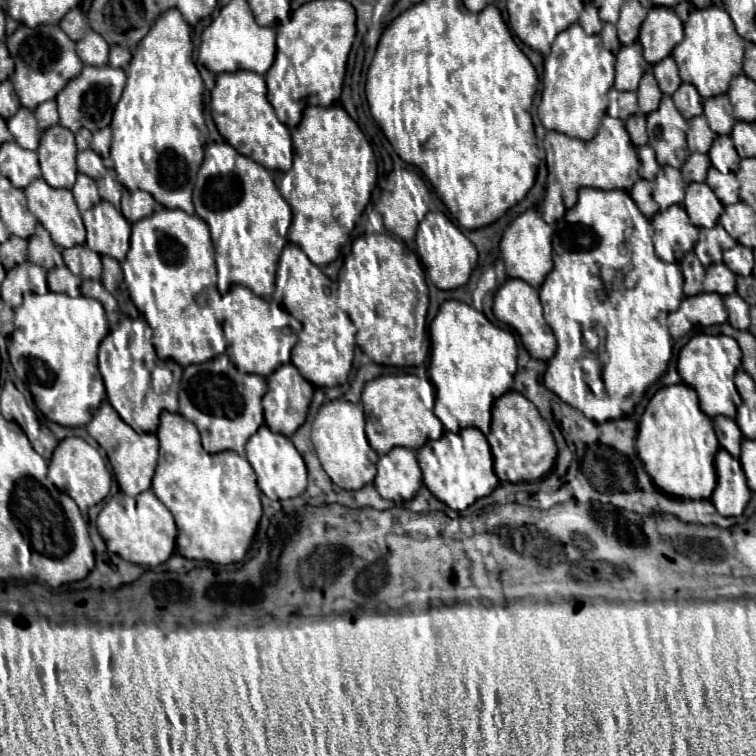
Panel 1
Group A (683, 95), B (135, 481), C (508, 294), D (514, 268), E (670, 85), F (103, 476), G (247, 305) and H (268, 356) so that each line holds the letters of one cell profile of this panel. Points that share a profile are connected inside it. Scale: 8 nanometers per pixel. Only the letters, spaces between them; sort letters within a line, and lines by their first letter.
A
B
C
D
E
F
G H

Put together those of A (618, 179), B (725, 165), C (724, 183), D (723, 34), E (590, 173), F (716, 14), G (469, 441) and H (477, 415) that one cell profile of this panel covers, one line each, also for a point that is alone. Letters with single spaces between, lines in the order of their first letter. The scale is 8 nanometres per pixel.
A E
B
C
D F
G
H

